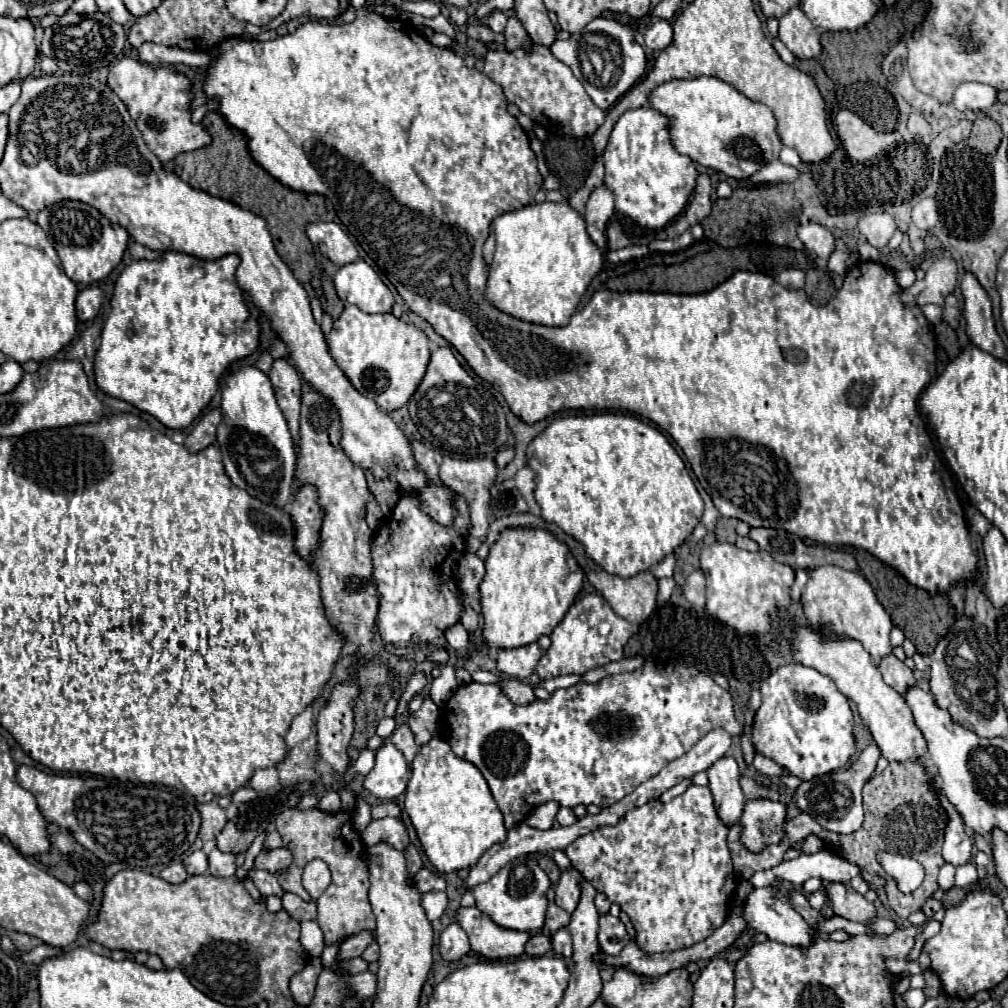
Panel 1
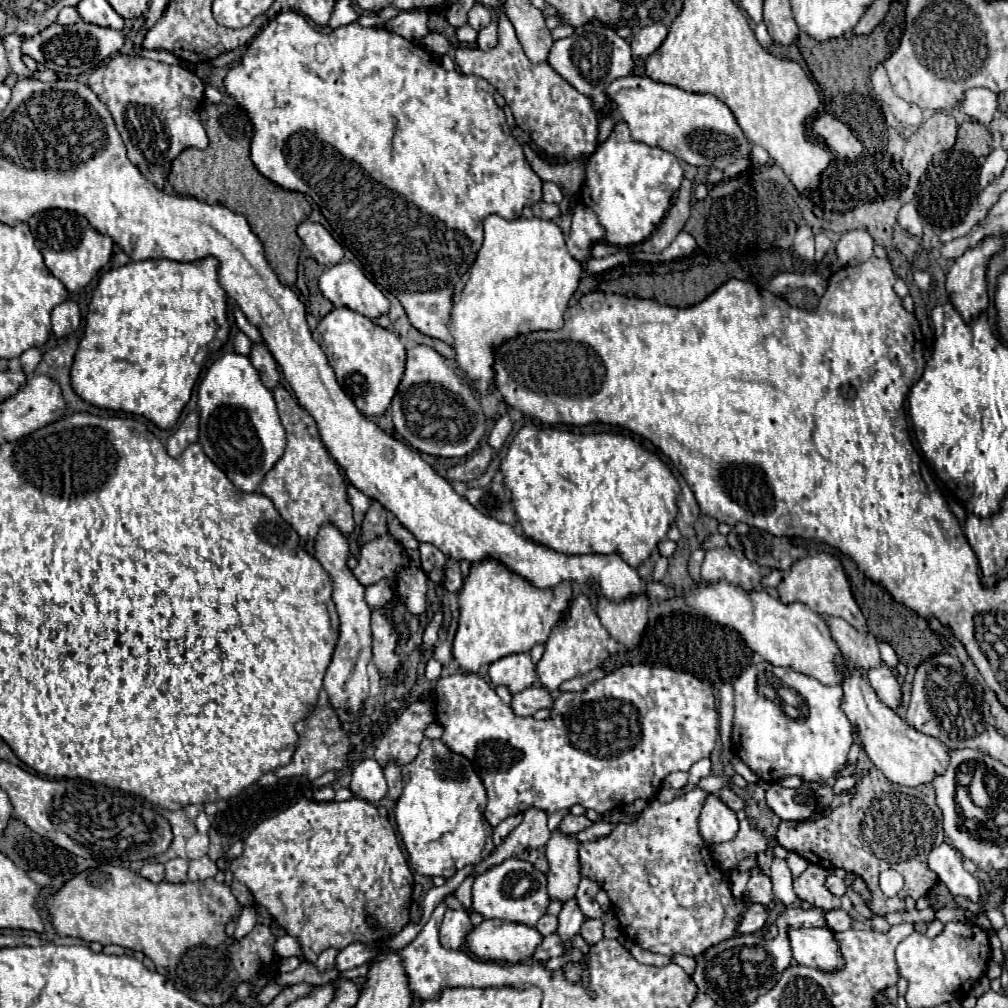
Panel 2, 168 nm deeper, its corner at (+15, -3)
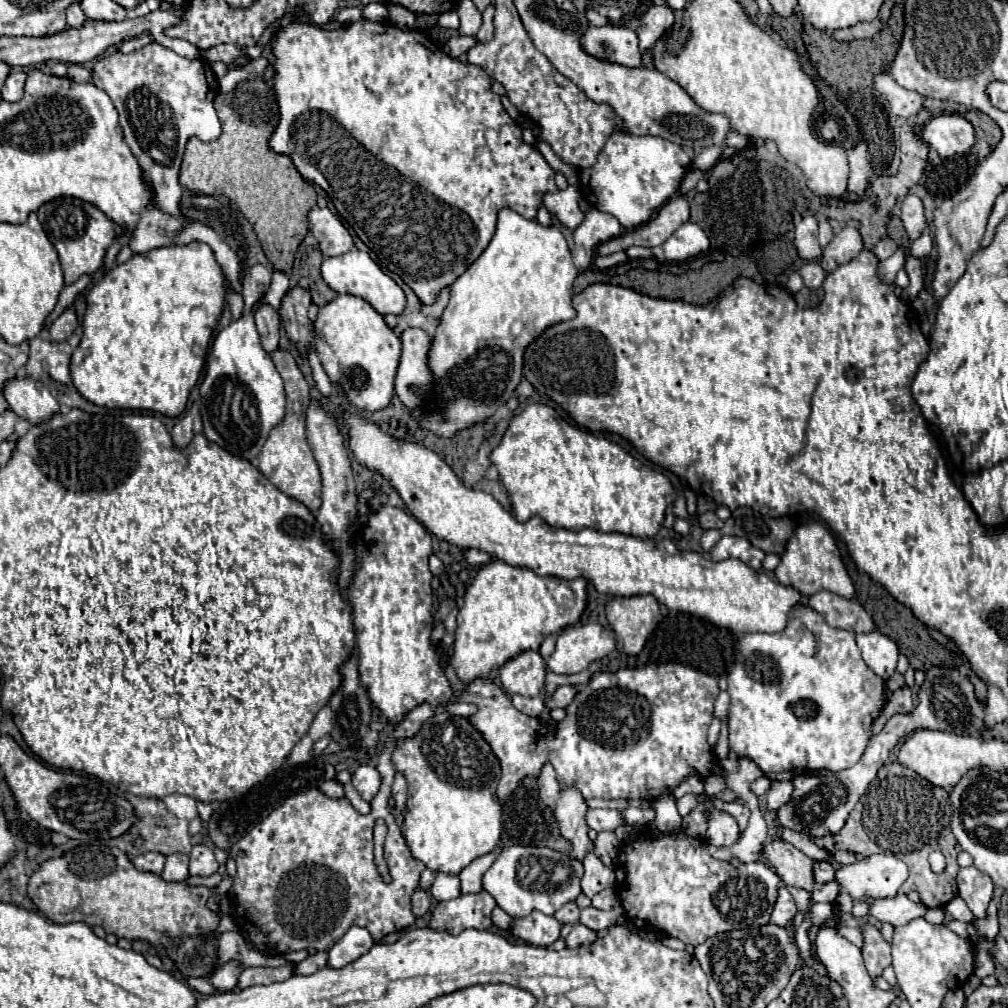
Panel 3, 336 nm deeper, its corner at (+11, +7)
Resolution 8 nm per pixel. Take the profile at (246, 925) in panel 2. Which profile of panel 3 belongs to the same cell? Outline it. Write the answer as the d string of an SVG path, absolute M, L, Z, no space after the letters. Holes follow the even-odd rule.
M232 959L232 961L224 963L224 965L210 977L210 983L212 983L216 989L232 989L232 987L236 987L242 969L244 969L242 963L240 963L238 959Z

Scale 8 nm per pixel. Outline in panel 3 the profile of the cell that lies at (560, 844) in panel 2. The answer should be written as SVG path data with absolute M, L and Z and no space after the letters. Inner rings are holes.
M576 789L560 791L554 815L558 821L560 837L564 837L566 841L572 843L572 851L568 857L578 859L578 861L584 861L584 857L588 853L588 845L590 845L588 825L584 821L586 811L588 811L588 807L584 803L584 797Z

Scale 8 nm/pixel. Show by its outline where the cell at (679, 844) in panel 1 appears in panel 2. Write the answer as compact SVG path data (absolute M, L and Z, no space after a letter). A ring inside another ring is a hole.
M694 789L666 805L654 799L640 813L636 823L620 823L608 837L602 837L600 841L580 843L582 877L598 881L598 885L608 893L612 901L612 907L620 919L622 935L638 943L642 949L670 957L676 953L696 957L708 947L738 935L736 923L740 923L740 915L744 915L744 907L748 907L750 901L742 897L740 901L744 903L736 903L730 881L724 879L722 871L712 861L710 847L698 833L698 817L706 797L708 791Z

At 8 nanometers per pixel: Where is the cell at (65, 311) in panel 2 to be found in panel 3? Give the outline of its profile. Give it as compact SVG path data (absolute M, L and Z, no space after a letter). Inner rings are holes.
M68 307L50 327L50 339L52 341L66 341L72 331L78 327L78 319L76 319L76 311L74 307Z

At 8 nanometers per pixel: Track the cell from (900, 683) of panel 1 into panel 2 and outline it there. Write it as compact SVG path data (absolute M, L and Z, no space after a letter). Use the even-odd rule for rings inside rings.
M824 617L824 623L828 625L832 639L838 643L840 651L862 665L864 671L880 665L880 651L874 635L870 635L868 631L856 631L840 617Z

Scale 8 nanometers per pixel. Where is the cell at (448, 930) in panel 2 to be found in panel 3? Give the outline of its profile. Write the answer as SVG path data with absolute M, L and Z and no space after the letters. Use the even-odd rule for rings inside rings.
M466 893L450 901L440 901L432 911L430 927L444 929L452 935L458 935L466 929L490 929L490 913L496 901L490 893Z

